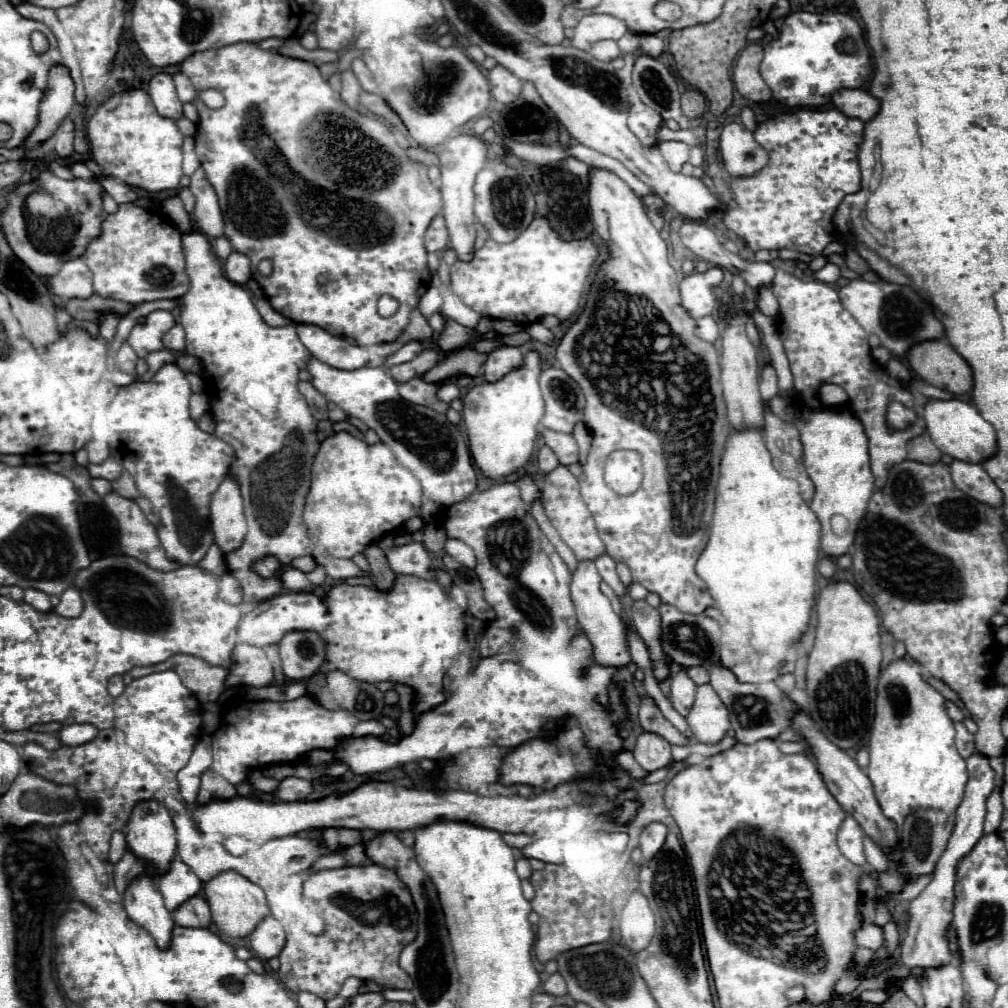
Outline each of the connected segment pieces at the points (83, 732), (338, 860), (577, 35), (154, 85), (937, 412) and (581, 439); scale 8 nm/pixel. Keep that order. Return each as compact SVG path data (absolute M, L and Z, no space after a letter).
M68 724L68 726L62 726L58 736L60 736L60 742L66 746L80 746L96 738L96 734L98 730L92 724Z
M324 854L324 858L320 858L320 862L316 862L316 866L312 866L312 870L304 870L304 874L314 874L316 870L340 868L340 866L344 866L344 858L340 854Z
M586 14L574 28L572 46L590 50L598 40L620 40L628 32L626 24L608 14Z
M156 74L150 80L150 88L148 88L150 100L156 106L158 114L162 118L172 118L178 120L182 116L182 102L176 96L176 88L172 82L172 76L168 74Z
M930 398L924 406L924 420L926 420L926 432L930 434L932 442L944 454L950 454L956 460L980 464L996 452L996 430L992 428L990 422L986 422L980 416L980 412L970 402L958 398L950 398L950 400Z
M578 424L574 428L574 438L578 442L578 448L580 448L580 458L578 458L578 464L584 464L586 462L586 456L588 456L588 450L590 450L590 434L586 430L584 424Z

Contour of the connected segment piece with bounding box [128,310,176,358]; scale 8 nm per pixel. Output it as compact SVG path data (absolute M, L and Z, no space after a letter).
M156 310L148 314L144 326L134 326L128 344L140 358L146 358L154 350L162 350L162 336L176 324L172 312Z

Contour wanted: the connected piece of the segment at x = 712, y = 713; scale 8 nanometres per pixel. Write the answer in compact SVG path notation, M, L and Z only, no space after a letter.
M710 684L698 686L694 706L686 720L694 732L694 738L704 744L716 744L730 728L728 710Z

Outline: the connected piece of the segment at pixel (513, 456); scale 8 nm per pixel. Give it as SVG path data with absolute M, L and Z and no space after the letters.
M530 350L520 368L508 372L496 382L472 386L462 398L462 420L468 432L470 452L476 466L488 478L508 476L528 462L538 436L538 424L544 416L544 398L540 394L538 378L548 366L551 366L549 362L543 361L536 350Z

